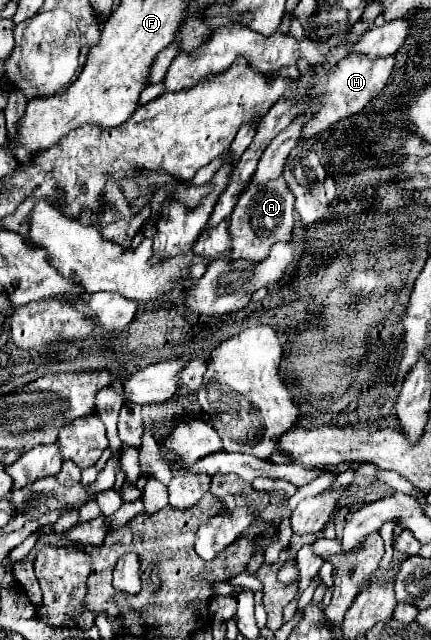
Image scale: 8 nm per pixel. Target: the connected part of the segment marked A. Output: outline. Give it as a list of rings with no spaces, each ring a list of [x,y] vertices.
[[[284,178],[270,180],[266,184],[250,182],[240,194],[236,210],[230,216],[230,234],[232,234],[232,260],[244,258],[260,262],[268,256],[270,246],[276,240],[290,240],[294,228],[294,194],[288,190]]]

